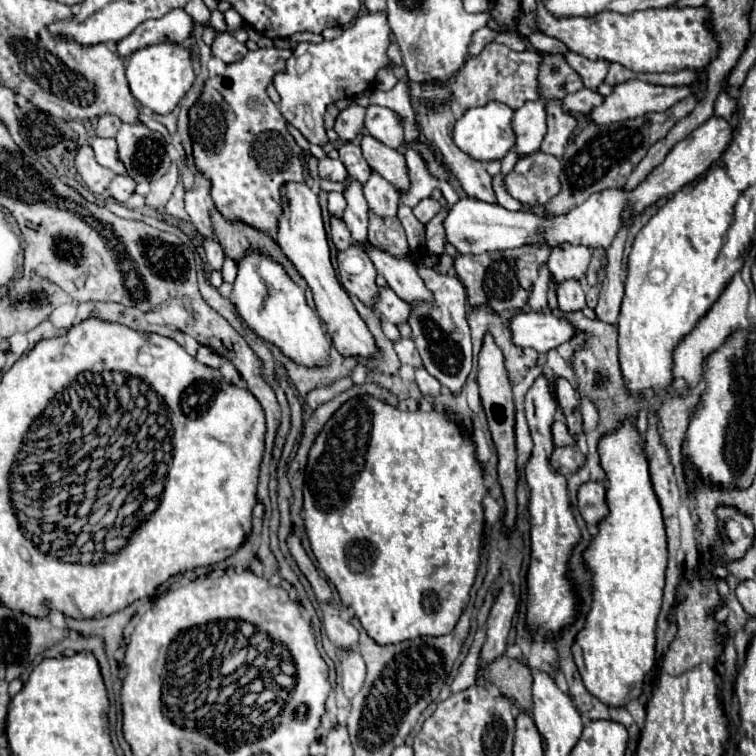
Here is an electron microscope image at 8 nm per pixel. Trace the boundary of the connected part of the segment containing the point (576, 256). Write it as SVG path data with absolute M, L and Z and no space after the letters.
M562 244L552 248L552 254L548 258L550 280L554 284L566 282L568 278L576 278L578 282L584 280L590 266L590 258L592 258L592 252L586 246Z

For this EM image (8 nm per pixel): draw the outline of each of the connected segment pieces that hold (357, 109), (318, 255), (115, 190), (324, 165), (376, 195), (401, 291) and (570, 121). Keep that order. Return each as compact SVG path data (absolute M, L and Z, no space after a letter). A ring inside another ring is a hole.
M358 104L348 106L340 112L340 116L336 118L336 126L334 126L340 140L350 142L360 134L360 130L364 128L364 114L366 114L366 108L358 106Z
M292 182L282 188L282 196L284 200L288 200L288 206L284 208L284 214L278 222L278 246L288 256L288 260L296 266L300 276L308 282L314 294L316 310L328 328L328 336L332 338L332 344L336 346L336 350L340 350L340 354L344 354L344 358L350 356L376 358L376 340L372 338L372 332L356 312L346 290L336 280L316 194L306 184Z
M116 176L116 178L112 180L108 192L110 192L110 196L112 196L114 200L126 202L126 200L132 196L134 188L136 188L136 184L134 184L134 180L132 180L130 176Z
M332 158L320 160L318 172L320 172L320 178L328 178L332 182L344 182L348 178L348 170L344 168L344 164L340 160L332 160Z
M372 172L370 180L364 184L364 198L376 216L396 216L400 194L380 174Z
M374 246L368 250L368 256L372 264L376 266L378 274L384 276L390 284L390 288L408 304L410 302L428 302L432 294L428 294L428 288L424 282L420 282L420 276L416 274L416 266L410 260L398 260L382 250L376 250Z
M552 100L546 104L546 116L548 116L548 132L542 140L542 152L552 154L556 158L562 158L564 148L570 142L570 136L576 128L576 118L562 108L562 100Z

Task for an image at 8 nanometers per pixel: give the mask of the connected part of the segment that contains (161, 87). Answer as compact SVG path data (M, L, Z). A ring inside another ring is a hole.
M164 40L160 44L152 44L152 46L136 50L128 58L128 68L126 68L126 78L134 98L140 102L142 108L148 108L158 114L168 114L174 110L180 98L190 90L194 76L196 74L192 66L190 48L172 40Z

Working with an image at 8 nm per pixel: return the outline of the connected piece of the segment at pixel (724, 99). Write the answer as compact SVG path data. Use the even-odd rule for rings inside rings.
M720 92L718 98L716 98L716 104L714 104L714 116L728 120L732 116L734 108L736 108L736 94L734 94L734 100L732 100L730 92Z

